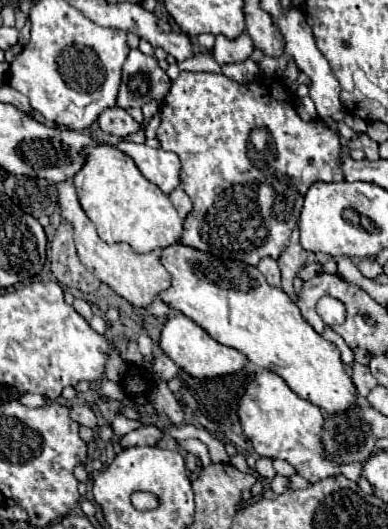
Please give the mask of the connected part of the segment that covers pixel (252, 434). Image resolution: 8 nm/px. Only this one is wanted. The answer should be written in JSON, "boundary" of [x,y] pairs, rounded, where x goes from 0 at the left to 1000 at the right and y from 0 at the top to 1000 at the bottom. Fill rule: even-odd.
{"boundary":[[[668,699],[657,703],[652,718],[642,722],[626,752],[616,756],[616,798],[626,805],[626,820],[647,836],[652,851],[668,862],[688,866],[719,866],[745,873],[765,896],[776,896],[796,911],[822,911],[843,900],[889,900],[910,911],[925,911],[936,877],[930,873],[858,873],[838,862],[838,843],[832,843],[832,783],[827,775],[802,764],[796,756],[771,752],[740,722],[698,703],[698,699]]]}

